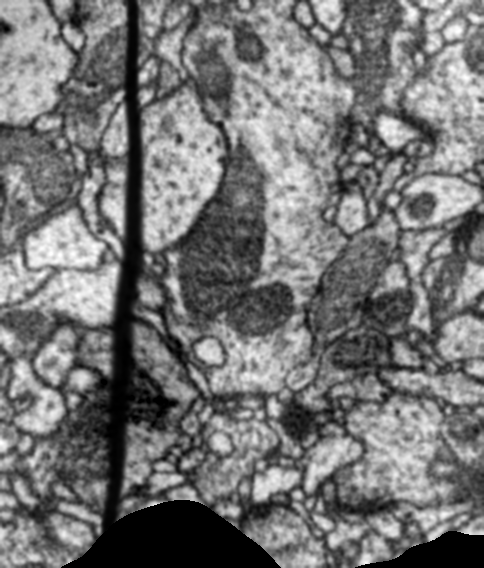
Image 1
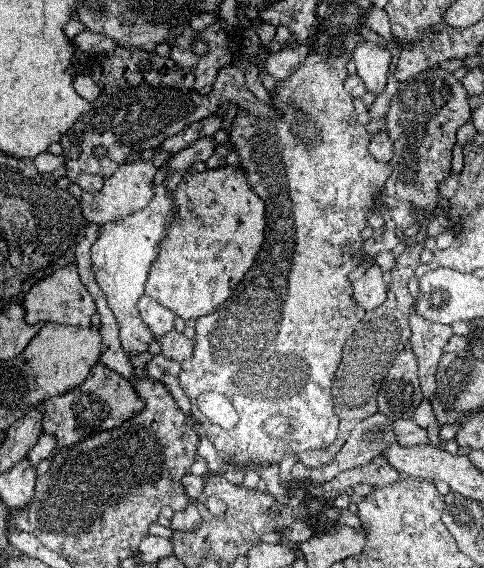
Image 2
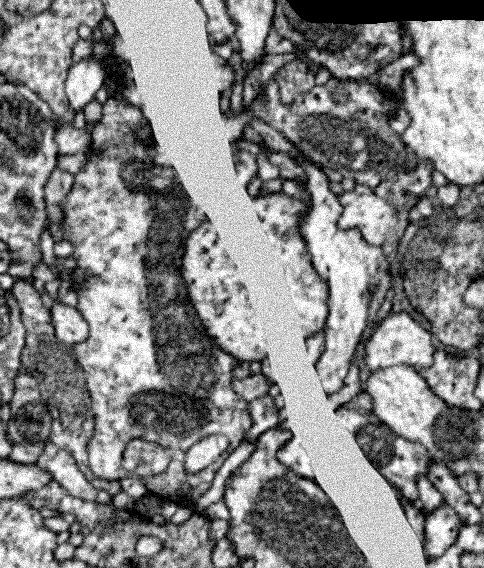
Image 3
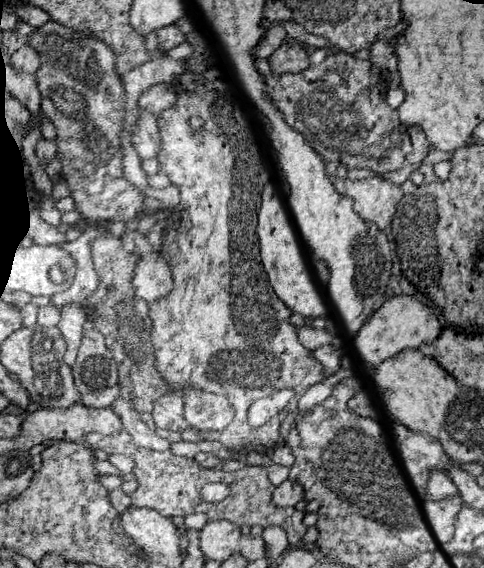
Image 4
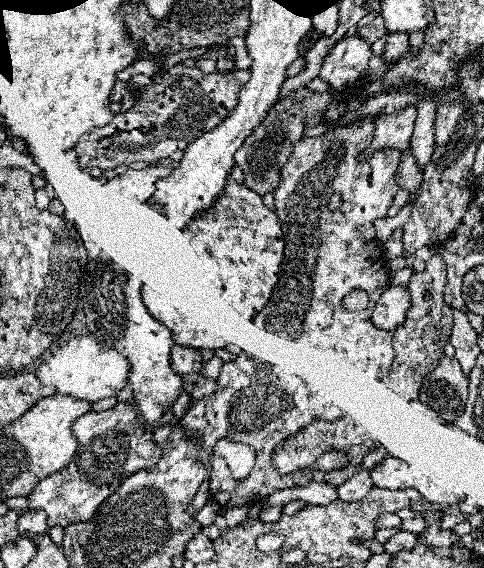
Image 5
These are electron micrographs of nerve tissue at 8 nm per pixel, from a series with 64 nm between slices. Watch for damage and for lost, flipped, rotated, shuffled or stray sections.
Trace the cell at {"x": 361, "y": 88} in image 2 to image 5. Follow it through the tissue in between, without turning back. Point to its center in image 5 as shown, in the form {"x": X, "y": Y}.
{"x": 397, "y": 46}

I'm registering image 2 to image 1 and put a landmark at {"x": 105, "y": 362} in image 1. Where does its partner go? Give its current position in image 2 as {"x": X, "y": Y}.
{"x": 66, "y": 418}

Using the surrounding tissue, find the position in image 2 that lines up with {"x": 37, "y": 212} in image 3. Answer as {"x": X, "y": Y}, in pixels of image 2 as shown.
{"x": 397, "y": 182}

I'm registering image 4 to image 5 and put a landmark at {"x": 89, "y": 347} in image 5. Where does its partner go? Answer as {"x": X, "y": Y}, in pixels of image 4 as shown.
{"x": 386, "y": 315}

